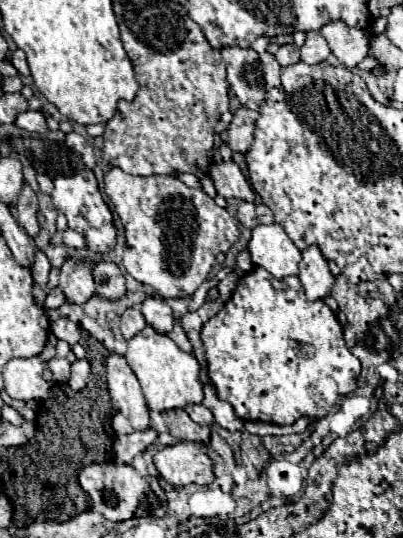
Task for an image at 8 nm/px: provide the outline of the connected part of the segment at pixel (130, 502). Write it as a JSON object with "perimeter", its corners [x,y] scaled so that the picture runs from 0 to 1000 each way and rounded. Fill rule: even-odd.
{"perimeter":[[[256,859],[211,866],[196,877],[196,900],[226,926],[226,948],[256,955],[275,970],[305,970],[320,963],[404,963],[414,952],[414,926],[409,911],[395,903],[395,892],[370,885],[355,888],[340,881],[330,866],[290,862],[290,859]]]}

